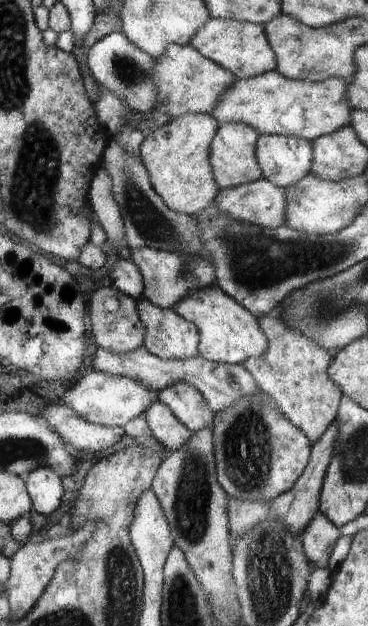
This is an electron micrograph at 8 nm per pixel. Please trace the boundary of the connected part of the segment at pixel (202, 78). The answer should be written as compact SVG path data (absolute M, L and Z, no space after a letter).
M172 43L166 53L156 59L152 77L158 87L158 97L153 111L167 113L171 117L187 113L212 113L222 93L232 86L235 79L230 71L226 71L211 59L206 59L203 53L196 51L195 47L178 43Z

